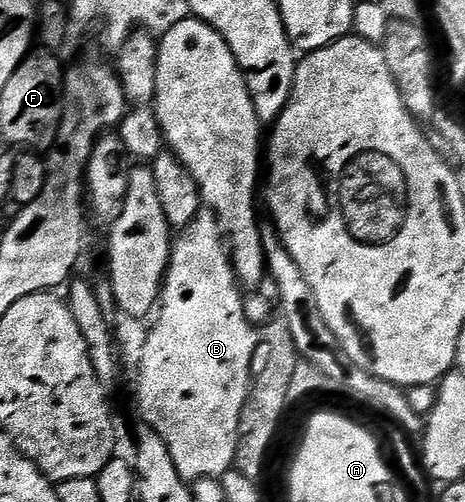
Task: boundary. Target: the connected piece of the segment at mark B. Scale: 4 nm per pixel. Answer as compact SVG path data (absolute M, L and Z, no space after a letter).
M203 207L196 219L192 219L192 223L173 238L162 296L153 321L154 326L142 345L142 362L138 365L141 420L152 426L164 443L168 443L172 463L176 463L176 471L180 471L187 483L205 477L221 479L231 472L234 464L240 415L250 393L252 355L258 346L260 333L245 317L244 293L234 274L230 250L226 247L213 209Z

